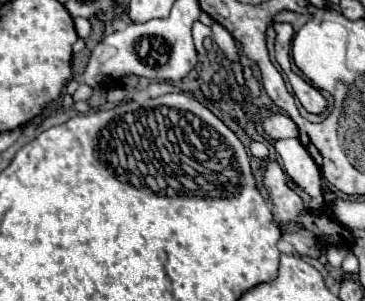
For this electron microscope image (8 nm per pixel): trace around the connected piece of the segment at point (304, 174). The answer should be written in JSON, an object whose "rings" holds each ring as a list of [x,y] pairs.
{"rings":[[[281,139],[275,143],[275,149],[283,159],[283,169],[289,179],[307,195],[311,195],[311,203],[307,209],[311,213],[321,213],[325,201],[319,187],[319,169],[309,157],[307,149],[301,145],[299,139]]]}

